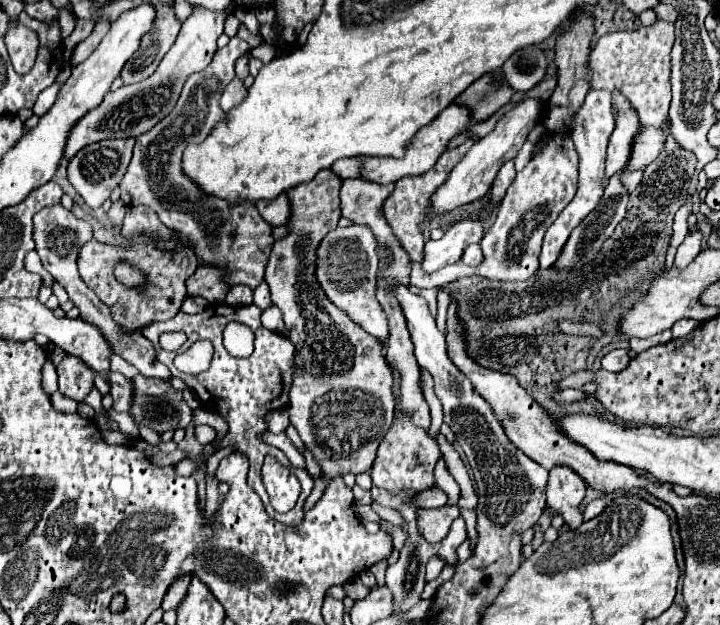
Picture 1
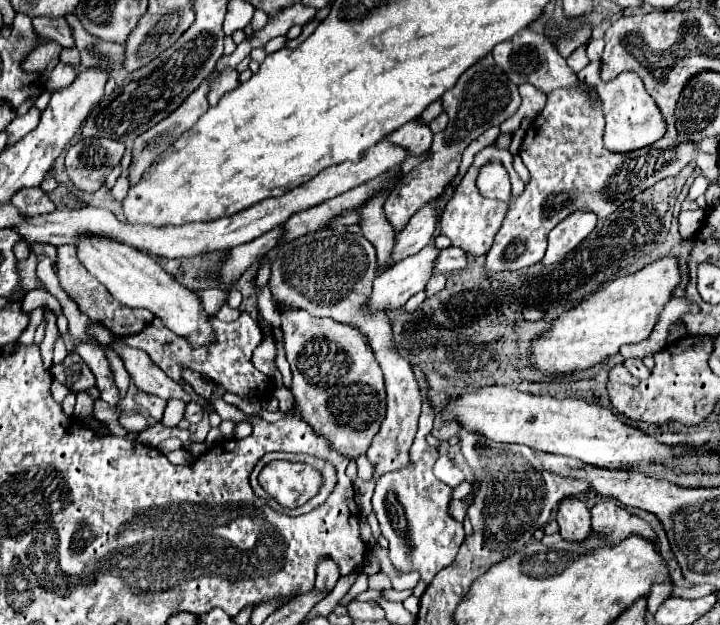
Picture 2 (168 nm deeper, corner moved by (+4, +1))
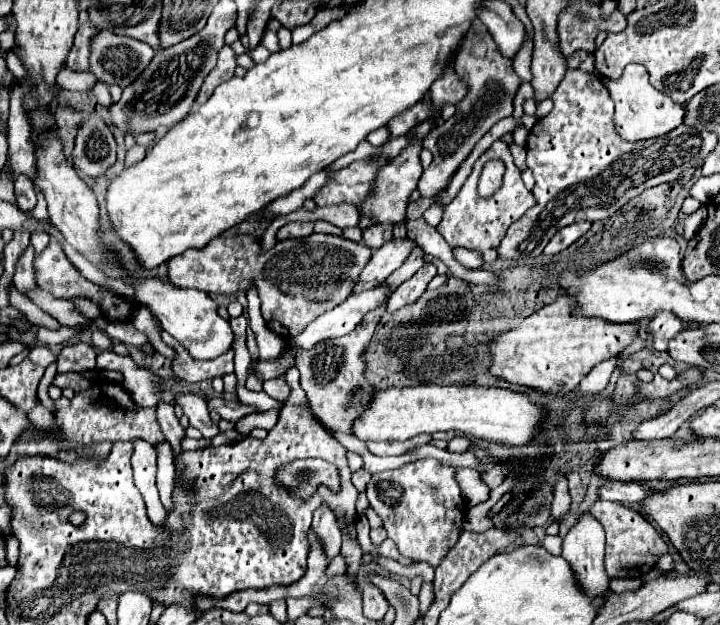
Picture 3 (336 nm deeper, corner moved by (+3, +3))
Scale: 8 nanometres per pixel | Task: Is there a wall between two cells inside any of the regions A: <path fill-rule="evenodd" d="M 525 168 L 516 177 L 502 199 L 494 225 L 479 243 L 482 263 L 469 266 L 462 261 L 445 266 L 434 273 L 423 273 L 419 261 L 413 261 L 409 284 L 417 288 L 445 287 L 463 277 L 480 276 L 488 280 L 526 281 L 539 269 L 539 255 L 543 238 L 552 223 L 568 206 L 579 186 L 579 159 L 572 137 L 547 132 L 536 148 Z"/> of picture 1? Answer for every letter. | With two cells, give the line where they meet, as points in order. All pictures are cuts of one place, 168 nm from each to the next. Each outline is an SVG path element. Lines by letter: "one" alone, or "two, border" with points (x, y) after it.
A: one

